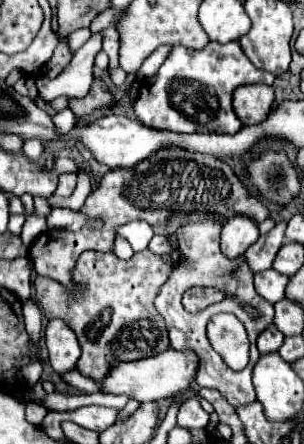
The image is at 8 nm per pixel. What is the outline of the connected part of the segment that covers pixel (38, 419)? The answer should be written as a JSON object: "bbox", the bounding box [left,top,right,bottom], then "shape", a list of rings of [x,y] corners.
{"bbox":[26,403,48,425],"shape":[[[28,403],[26,405],[26,419],[30,423],[34,423],[34,425],[40,425],[46,413],[48,413],[48,409],[44,405],[40,405],[40,403]]]}

